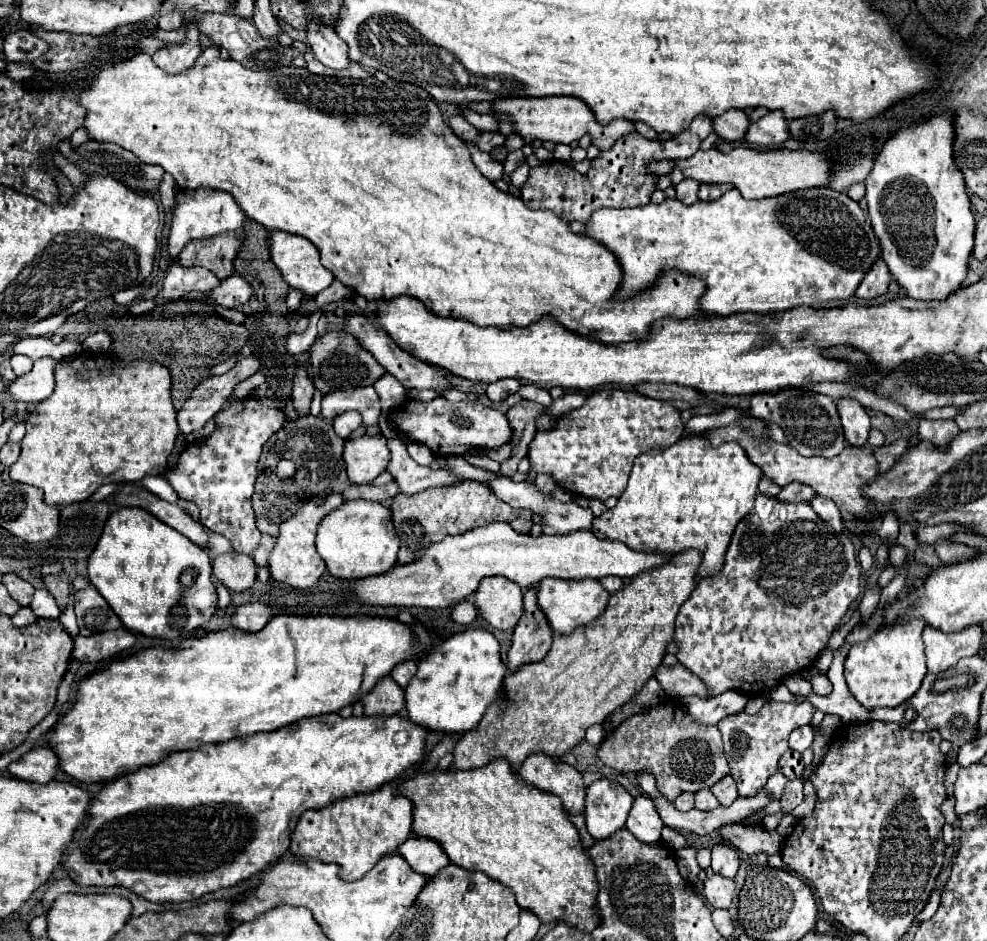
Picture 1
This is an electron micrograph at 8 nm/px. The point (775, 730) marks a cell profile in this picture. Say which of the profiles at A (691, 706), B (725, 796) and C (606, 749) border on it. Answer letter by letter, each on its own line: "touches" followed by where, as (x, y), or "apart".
A: touches (729, 715)
B: touches (735, 784)
C: touches (723, 748)

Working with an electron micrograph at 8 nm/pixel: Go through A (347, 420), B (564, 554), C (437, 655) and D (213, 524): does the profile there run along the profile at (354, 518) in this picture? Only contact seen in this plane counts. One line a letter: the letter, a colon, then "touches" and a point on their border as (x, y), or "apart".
A: apart
B: touches (374, 575)
C: apart
D: apart

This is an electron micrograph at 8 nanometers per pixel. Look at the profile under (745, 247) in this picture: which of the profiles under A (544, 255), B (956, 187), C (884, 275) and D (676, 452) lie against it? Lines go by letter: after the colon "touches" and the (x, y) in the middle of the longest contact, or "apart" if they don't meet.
A: touches (653, 281)
B: touches (874, 230)
C: touches (865, 275)
D: apart

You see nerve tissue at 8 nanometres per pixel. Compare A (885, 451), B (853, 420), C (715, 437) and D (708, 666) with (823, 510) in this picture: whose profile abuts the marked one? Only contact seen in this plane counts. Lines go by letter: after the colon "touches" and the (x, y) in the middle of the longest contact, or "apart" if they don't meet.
A: apart
B: apart
C: touches (832, 501)
D: touches (823, 519)

